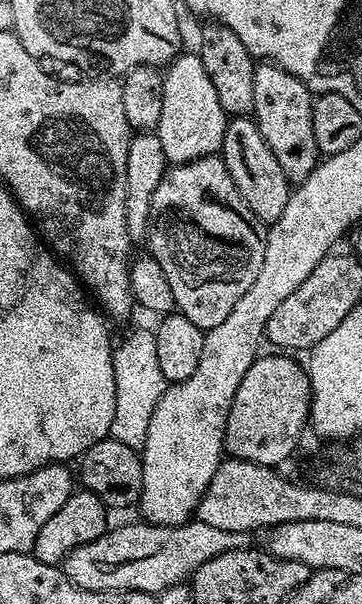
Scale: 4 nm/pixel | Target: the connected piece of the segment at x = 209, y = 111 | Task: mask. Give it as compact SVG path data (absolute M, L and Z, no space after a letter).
M183 52L165 67L162 87L164 96L156 133L167 163L195 162L197 158L217 155L222 148L228 116L220 108L216 88L212 88L212 80L208 80L208 72L204 72L197 53Z

